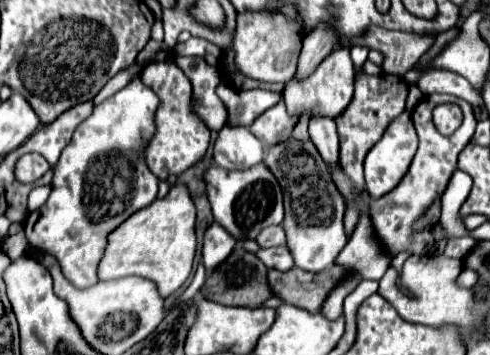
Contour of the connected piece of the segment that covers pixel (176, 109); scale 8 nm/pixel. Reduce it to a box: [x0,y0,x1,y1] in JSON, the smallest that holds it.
[139,57,211,181]

